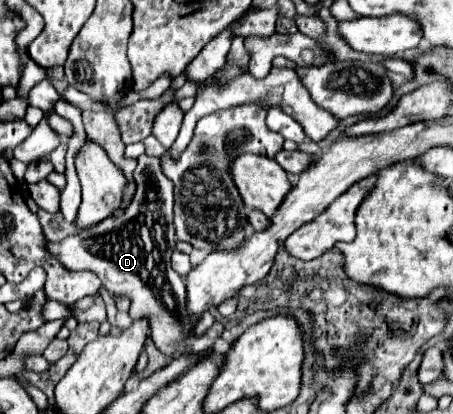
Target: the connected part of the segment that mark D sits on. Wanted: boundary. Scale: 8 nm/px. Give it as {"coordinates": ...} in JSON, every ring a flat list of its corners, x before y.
{"coordinates":[[142,154,138,158,138,166,134,170,136,180,136,194,132,204,126,208,126,212,120,218,106,218,96,226,90,226,74,236,64,238,62,242,46,242,48,254,56,256,64,268,74,270,90,270,94,272,102,288,108,290,112,296,126,294,132,300,132,306,128,310,130,318,148,318,150,322,150,336,156,344,156,348,172,356,174,352,186,354,200,354,214,346,216,338,224,332,224,326,220,322,214,322,202,336,194,336,188,330,182,330,186,336,184,346,174,346,170,340,170,310,182,310,176,302,176,286,184,286,184,280,172,270,170,256,176,248,176,236,174,236,174,222,172,222,172,182,164,176,160,158]]}

